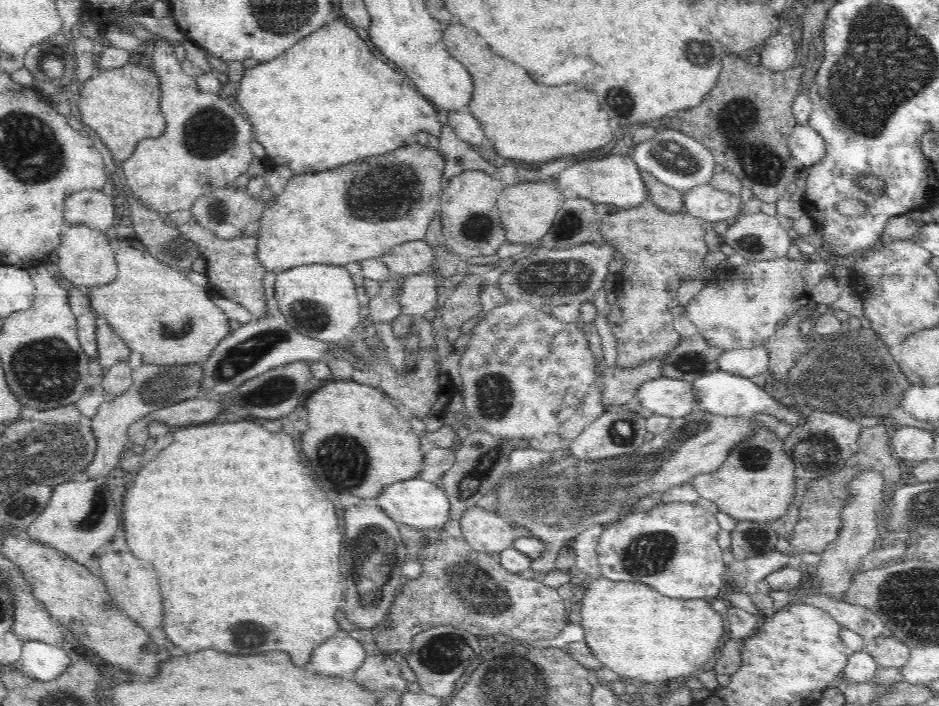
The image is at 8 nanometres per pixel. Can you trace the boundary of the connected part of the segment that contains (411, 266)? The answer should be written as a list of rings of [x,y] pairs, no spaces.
[[[415,240],[396,245],[376,259],[383,262],[392,274],[409,276],[426,274],[434,255],[435,251],[424,240]]]

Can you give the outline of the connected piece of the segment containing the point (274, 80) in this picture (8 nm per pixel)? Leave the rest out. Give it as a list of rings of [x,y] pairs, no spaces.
[[[330,20],[330,24],[324,25],[306,36],[303,40],[300,40],[295,46],[292,46],[290,50],[286,50],[284,54],[281,54],[276,60],[272,62],[263,62],[246,69],[238,82],[236,102],[242,106],[247,112],[247,119],[253,126],[253,132],[256,142],[260,142],[266,151],[266,159],[271,166],[278,166],[282,164],[287,166],[292,174],[308,174],[320,172],[320,170],[328,170],[328,168],[334,168],[334,166],[342,166],[342,164],[348,164],[348,162],[354,162],[354,160],[360,160],[360,158],[366,158],[366,156],[376,156],[376,154],[390,153],[391,150],[399,149],[401,146],[407,144],[412,134],[416,132],[424,131],[432,136],[440,136],[440,121],[436,117],[436,109],[430,104],[430,100],[422,95],[414,86],[408,86],[406,84],[406,78],[398,74],[398,70],[392,70],[388,68],[382,60],[374,58],[374,54],[370,52],[370,48],[366,46],[358,33],[354,31],[353,27],[342,20]]]

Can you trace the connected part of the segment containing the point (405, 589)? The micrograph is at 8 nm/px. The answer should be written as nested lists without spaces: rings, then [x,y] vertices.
[[[449,535],[439,537],[438,540],[432,542],[432,544],[428,544],[428,546],[422,547],[415,557],[420,562],[420,564],[422,564],[422,572],[418,578],[404,581],[403,586],[398,591],[396,600],[394,600],[394,604],[392,604],[390,614],[384,618],[383,624],[376,626],[376,628],[372,628],[376,644],[381,652],[387,654],[392,652],[405,653],[405,651],[409,650],[409,648],[412,646],[412,639],[417,634],[420,634],[421,632],[424,632],[433,626],[440,625],[454,626],[457,629],[465,630],[466,632],[469,632],[470,634],[473,634],[479,638],[493,636],[494,634],[505,634],[506,636],[512,638],[513,642],[532,642],[533,640],[544,640],[558,636],[560,631],[567,625],[566,620],[568,619],[568,617],[566,617],[566,608],[564,607],[565,601],[559,596],[559,592],[556,589],[543,585],[539,578],[524,579],[520,577],[520,573],[512,574],[511,572],[506,572],[506,570],[504,570],[504,568],[502,568],[502,566],[500,566],[500,564],[498,564],[498,562],[496,562],[492,556],[497,555],[476,551],[466,542],[466,539],[463,537],[452,537]]]

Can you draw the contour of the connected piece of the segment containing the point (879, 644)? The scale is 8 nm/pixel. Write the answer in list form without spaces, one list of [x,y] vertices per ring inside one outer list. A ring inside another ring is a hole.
[[[878,635],[867,640],[864,651],[871,654],[880,668],[904,667],[910,658],[911,650],[894,637]]]

